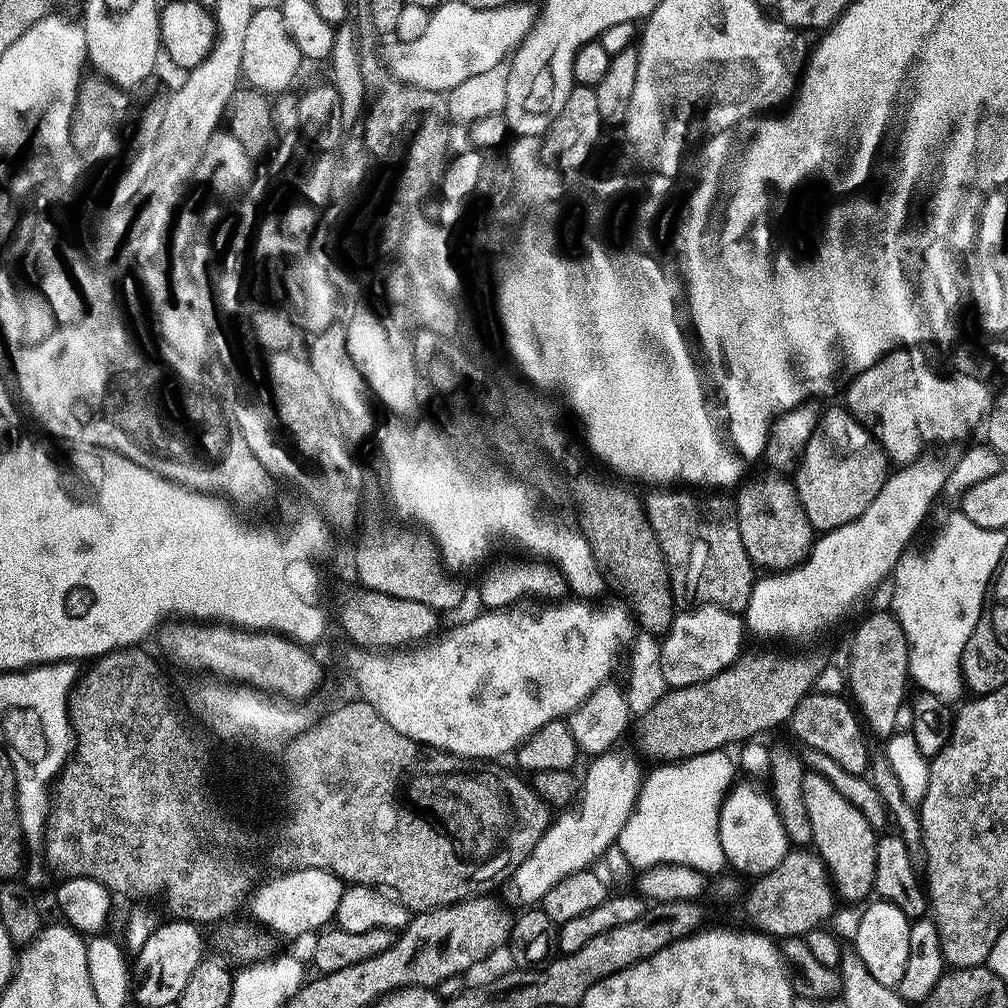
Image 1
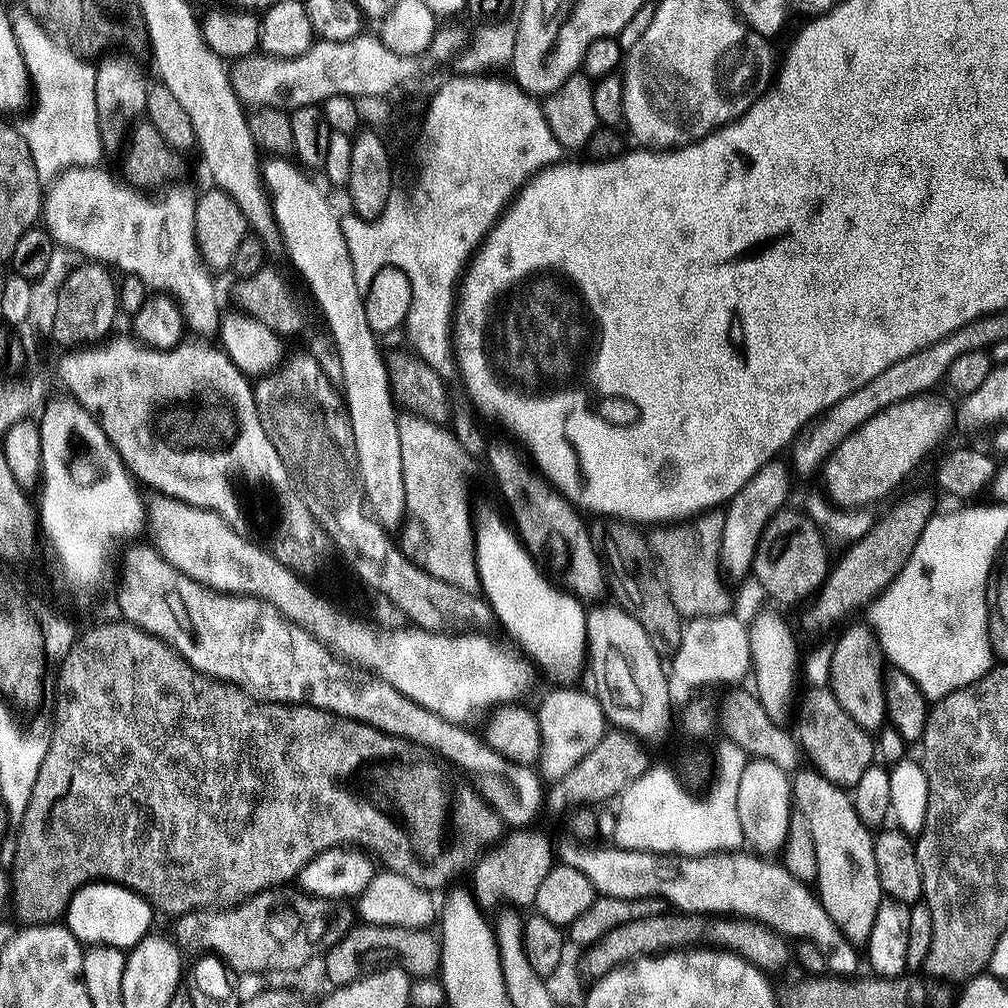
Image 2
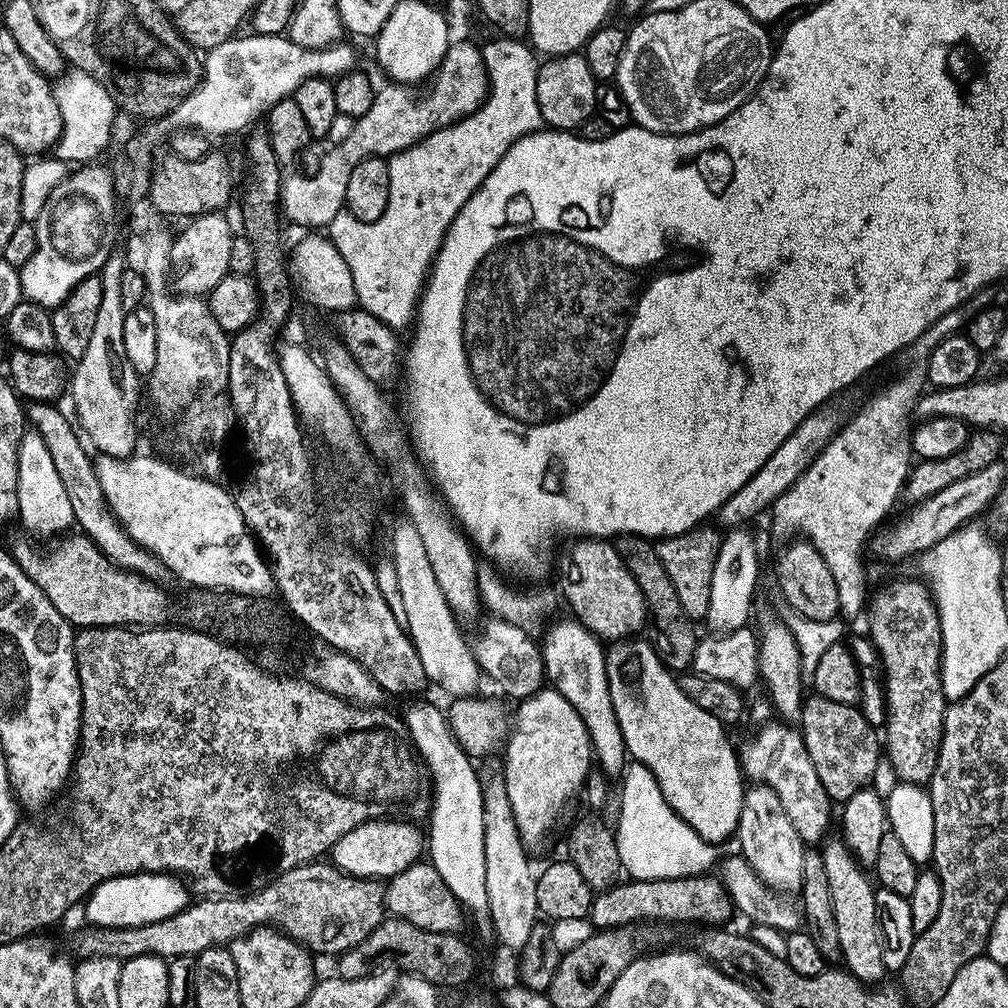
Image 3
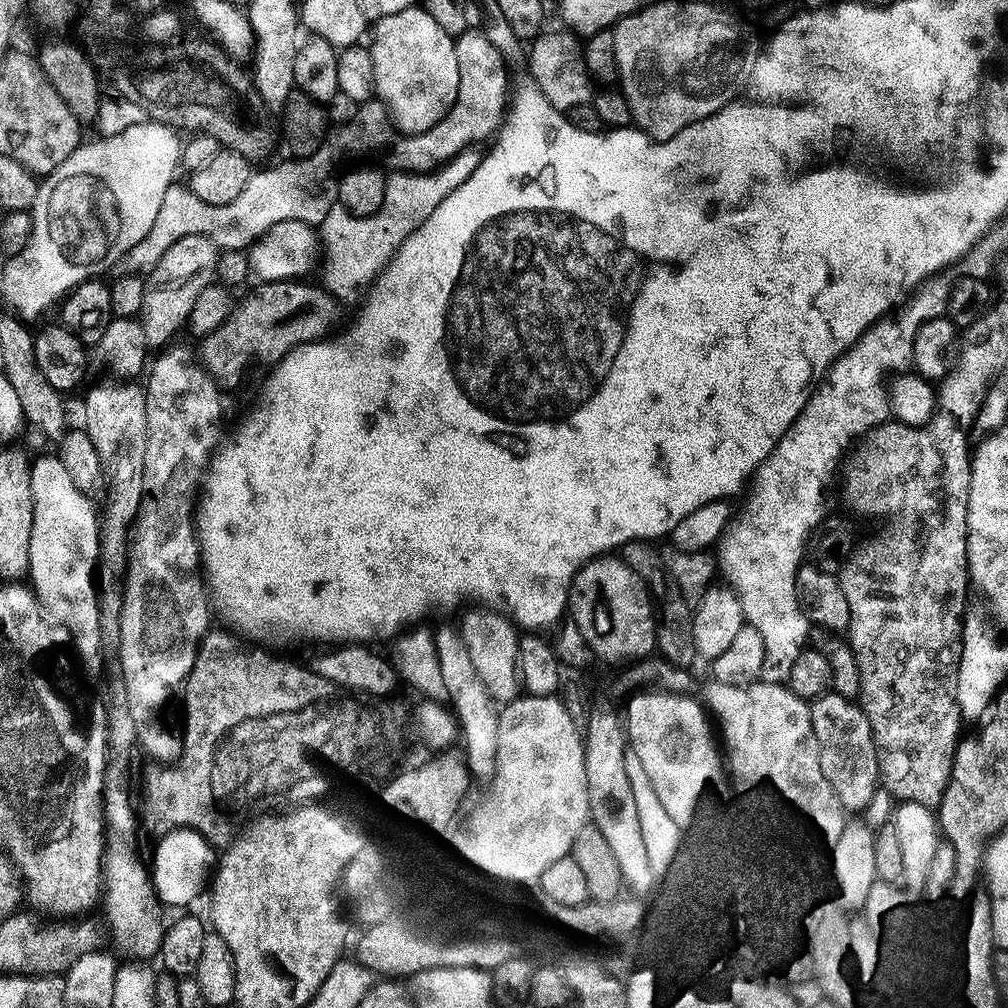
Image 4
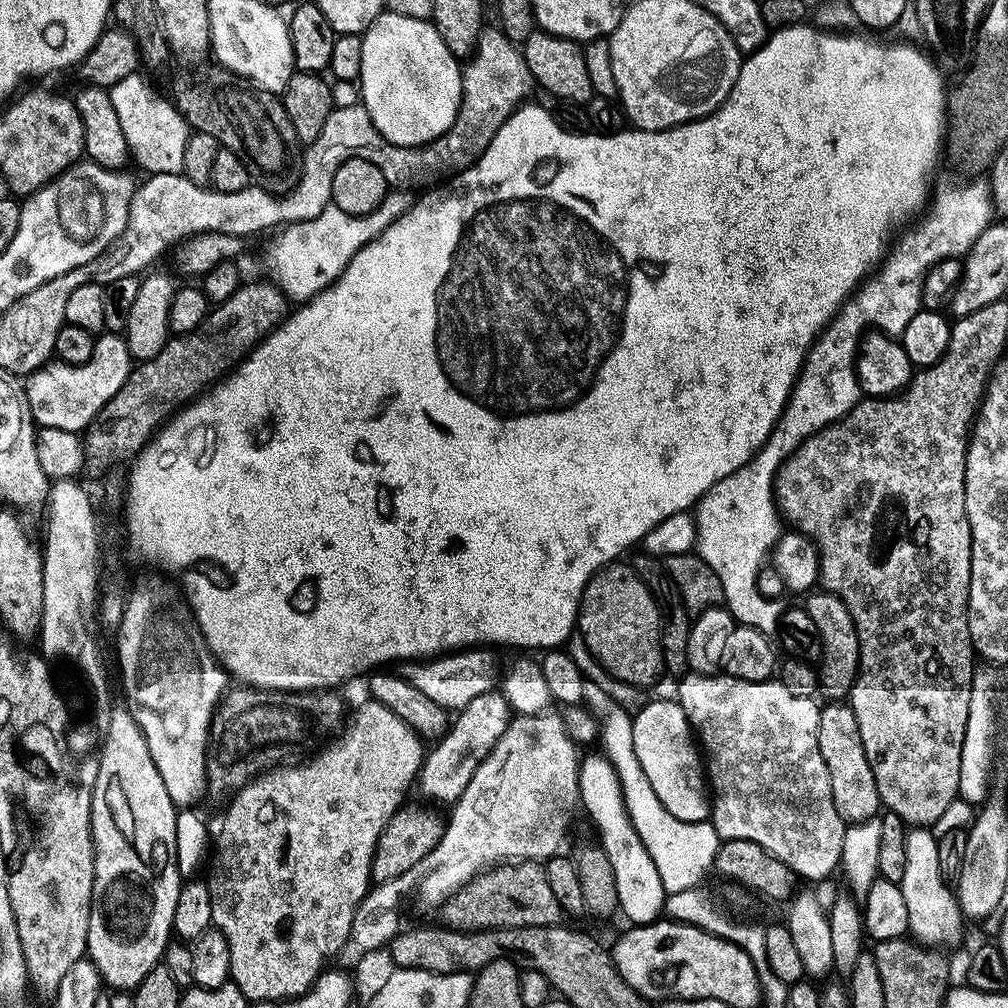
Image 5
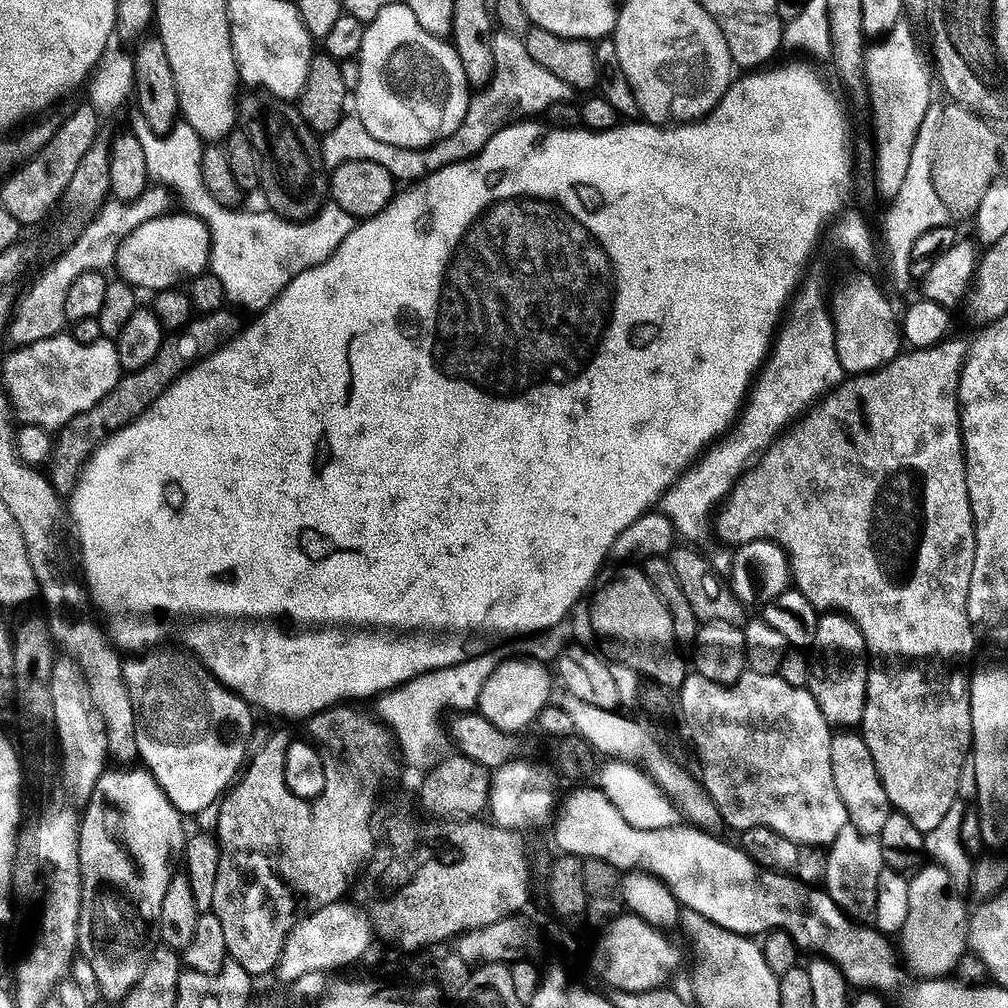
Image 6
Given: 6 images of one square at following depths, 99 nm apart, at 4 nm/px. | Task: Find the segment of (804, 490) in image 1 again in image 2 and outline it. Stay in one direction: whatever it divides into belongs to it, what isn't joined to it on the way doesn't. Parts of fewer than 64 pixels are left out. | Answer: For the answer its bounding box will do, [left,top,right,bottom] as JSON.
[822,395,957,510]

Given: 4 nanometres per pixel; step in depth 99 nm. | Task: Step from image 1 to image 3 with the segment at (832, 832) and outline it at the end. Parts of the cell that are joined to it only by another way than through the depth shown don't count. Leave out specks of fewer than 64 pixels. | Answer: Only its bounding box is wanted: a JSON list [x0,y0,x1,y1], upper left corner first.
[822,839,888,986]

